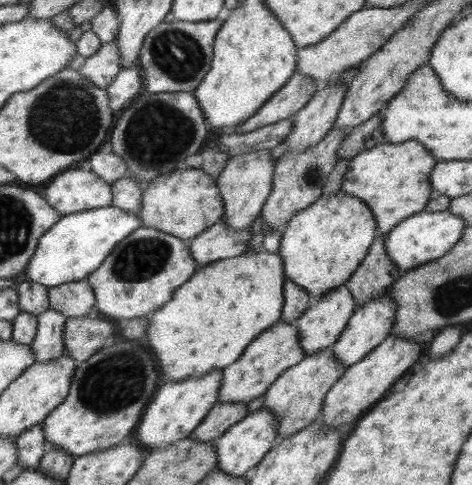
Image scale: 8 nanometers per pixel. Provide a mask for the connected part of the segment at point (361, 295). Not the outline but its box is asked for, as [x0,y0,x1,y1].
[345,237,404,306]

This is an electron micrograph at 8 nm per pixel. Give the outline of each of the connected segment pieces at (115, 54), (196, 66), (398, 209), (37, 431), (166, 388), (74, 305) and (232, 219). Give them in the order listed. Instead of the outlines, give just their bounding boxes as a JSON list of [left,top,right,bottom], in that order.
[[79,39,121,89],[138,19,223,93],[341,140,438,234],[14,422,48,469],[135,368,223,451],[49,279,95,318],[215,149,276,230]]

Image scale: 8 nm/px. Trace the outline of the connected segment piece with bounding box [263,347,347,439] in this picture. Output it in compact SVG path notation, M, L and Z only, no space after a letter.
M328 347L314 354L306 354L298 364L278 376L263 394L263 408L274 413L278 419L278 439L288 438L320 418L326 393L346 369L345 364L338 362L331 347Z

